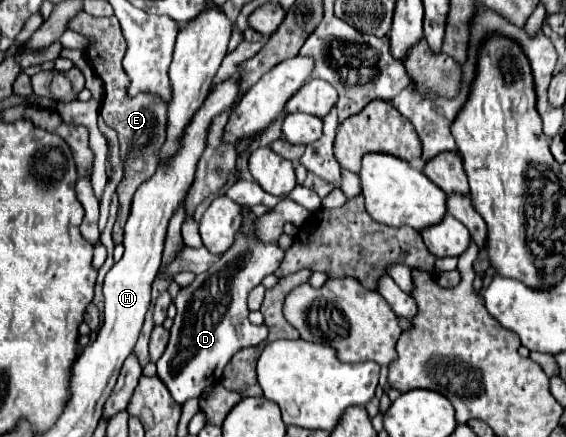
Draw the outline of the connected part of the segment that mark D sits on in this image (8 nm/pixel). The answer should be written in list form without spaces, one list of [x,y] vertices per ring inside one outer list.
[[[250,208],[244,210],[246,222],[234,240],[234,246],[220,258],[218,264],[214,264],[214,268],[198,274],[190,286],[180,288],[174,300],[176,318],[170,328],[170,340],[156,366],[158,376],[178,404],[184,404],[188,398],[200,398],[206,386],[220,382],[224,366],[238,350],[258,346],[268,336],[266,326],[250,324],[246,298],[250,290],[264,280],[264,276],[278,270],[284,252],[278,248],[278,244],[256,240]]]

